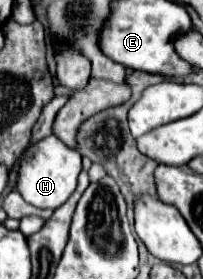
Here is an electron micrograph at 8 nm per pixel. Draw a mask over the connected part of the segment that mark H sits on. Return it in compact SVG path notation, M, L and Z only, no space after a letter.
M50 135L30 147L28 155L20 163L16 189L34 207L40 209L58 209L74 193L78 175L82 171L82 157L78 151L66 147L56 135Z

